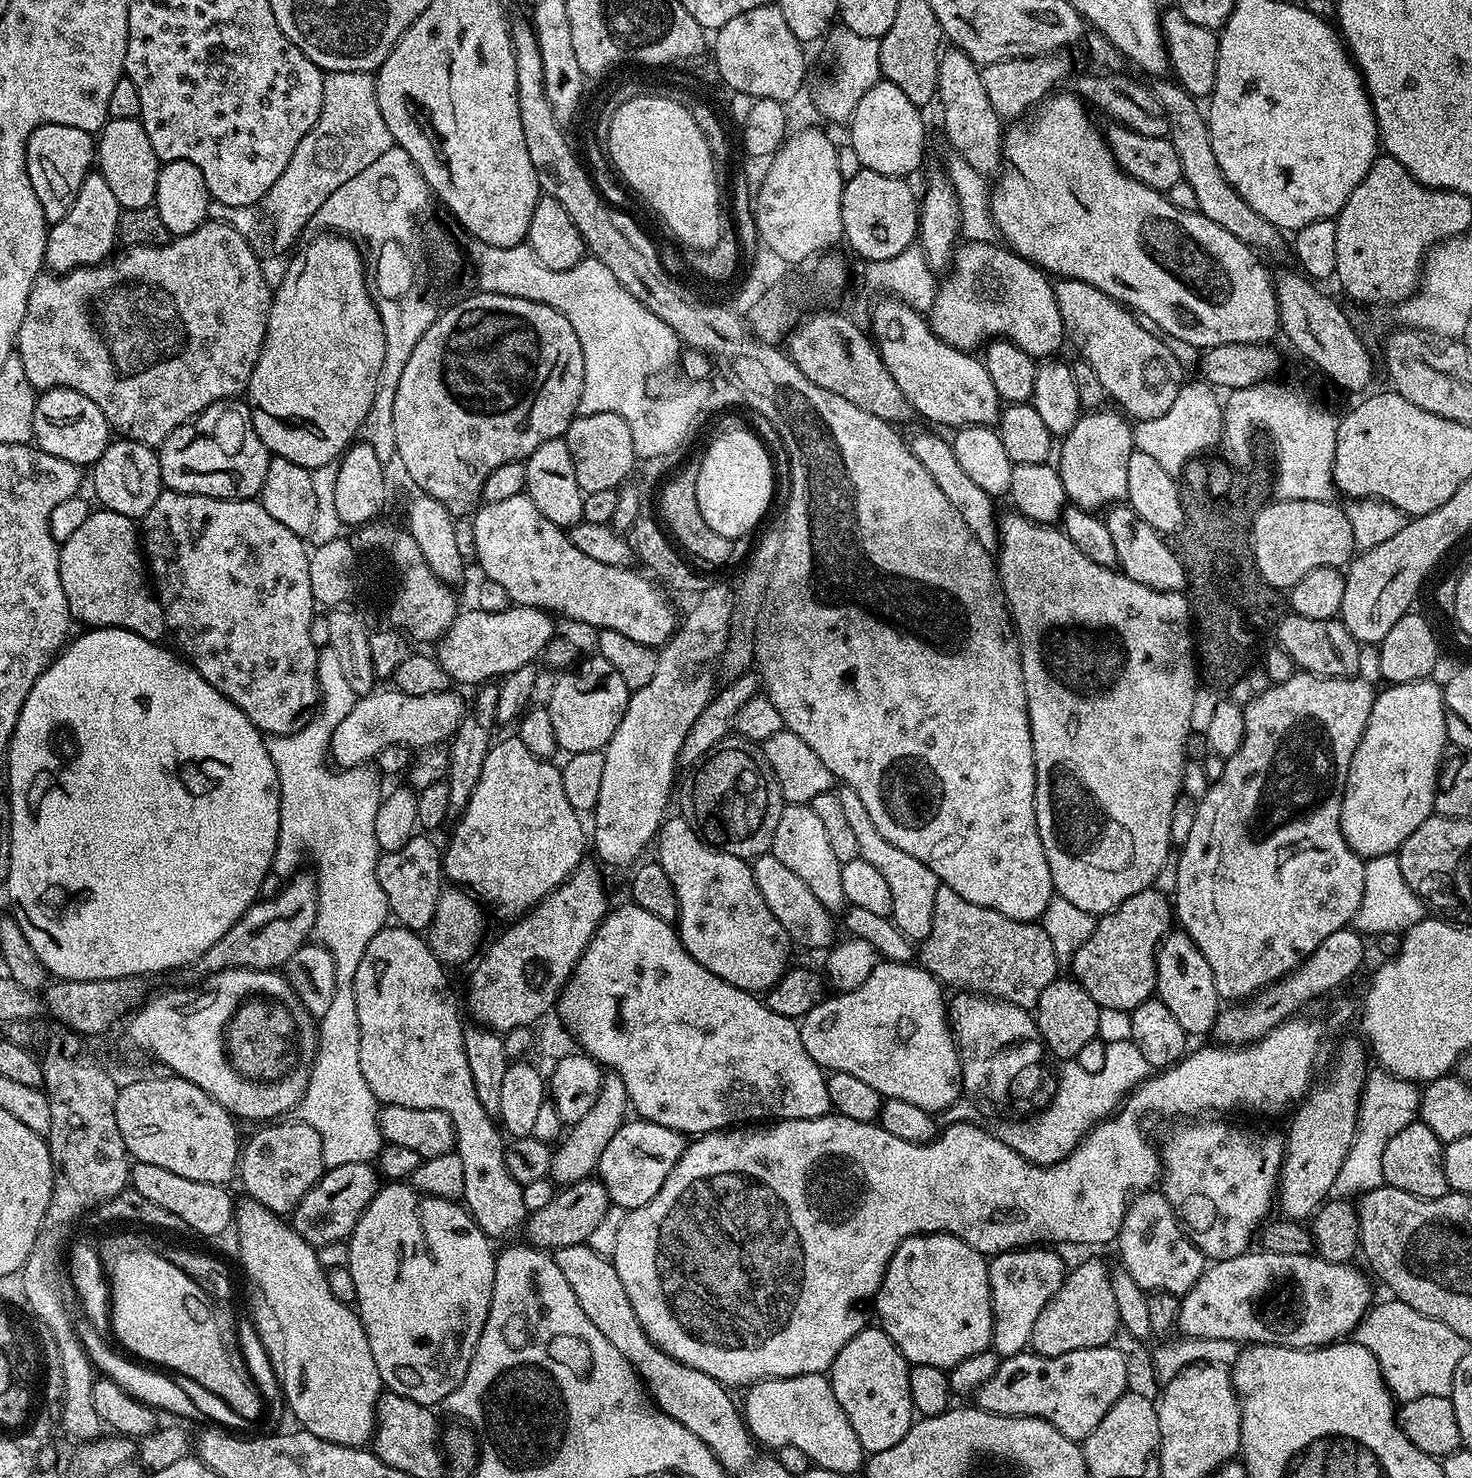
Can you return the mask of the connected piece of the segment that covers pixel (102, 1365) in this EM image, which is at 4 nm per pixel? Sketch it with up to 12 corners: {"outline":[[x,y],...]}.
{"outline":[[90,1317],[75,1321],[99,1375],[161,1413],[199,1421],[171,1375],[104,1341]]}

